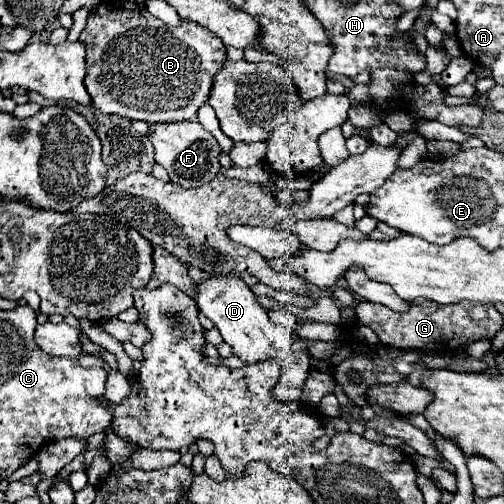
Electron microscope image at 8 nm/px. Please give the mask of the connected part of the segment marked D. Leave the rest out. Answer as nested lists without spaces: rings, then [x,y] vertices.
[[[234,273],[228,275],[210,275],[196,283],[196,297],[192,297],[202,315],[206,315],[220,331],[224,341],[232,347],[234,355],[242,357],[244,363],[264,361],[276,355],[284,355],[286,347],[298,339],[290,329],[284,329],[268,319],[266,309],[258,303],[252,289]]]

